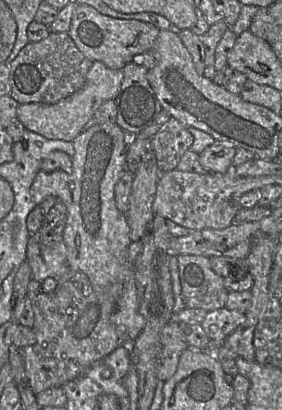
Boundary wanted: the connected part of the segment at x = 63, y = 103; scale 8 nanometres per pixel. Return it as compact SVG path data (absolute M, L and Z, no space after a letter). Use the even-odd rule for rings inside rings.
M93 61L85 85L76 93L54 104L25 103L17 107L17 118L29 131L50 140L73 140L84 130L95 111L107 100L114 100L121 89L123 70L108 68L101 61Z

